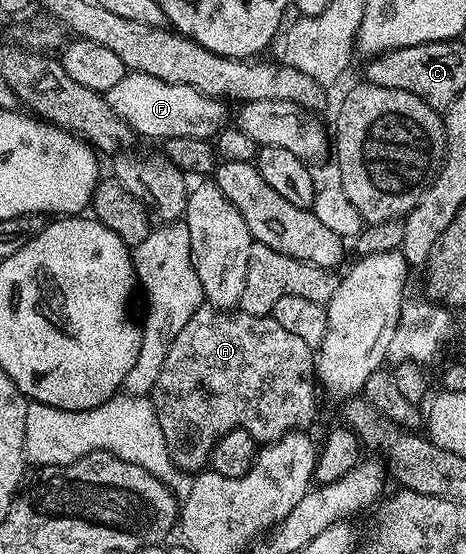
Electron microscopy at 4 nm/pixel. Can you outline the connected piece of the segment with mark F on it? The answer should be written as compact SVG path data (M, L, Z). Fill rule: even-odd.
M128 70L105 92L104 99L114 112L131 128L133 135L163 140L174 136L212 140L223 130L228 121L228 110L219 98L198 92L186 84L167 83L146 72Z

